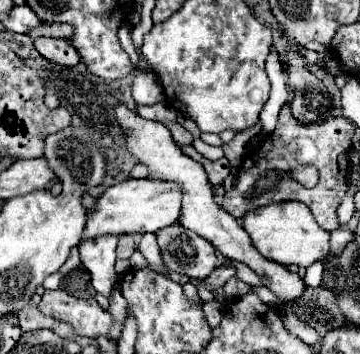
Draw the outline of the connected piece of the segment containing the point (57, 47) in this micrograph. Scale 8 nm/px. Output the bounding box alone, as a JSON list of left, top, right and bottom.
[35,37,79,67]

